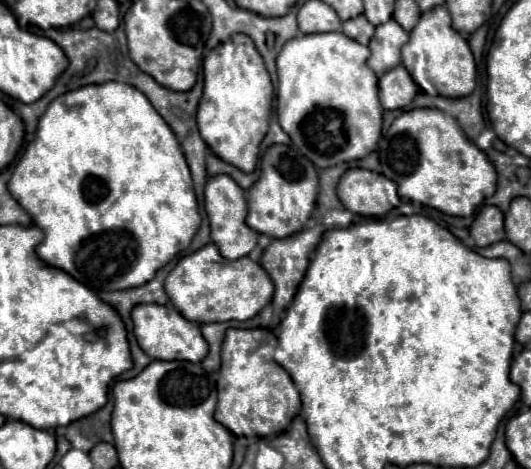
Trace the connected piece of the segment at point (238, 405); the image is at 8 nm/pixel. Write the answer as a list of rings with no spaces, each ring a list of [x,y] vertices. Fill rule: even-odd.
[[[229,329],[225,335],[223,351],[221,351],[223,363],[218,371],[216,383],[218,400],[215,419],[235,435],[269,437],[269,435],[283,433],[301,409],[301,397],[297,395],[293,381],[289,379],[287,371],[273,361],[275,343],[277,343],[277,337],[269,329]]]

